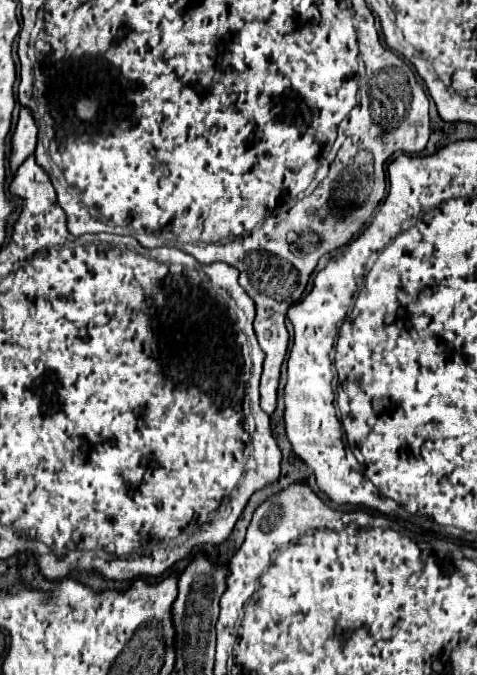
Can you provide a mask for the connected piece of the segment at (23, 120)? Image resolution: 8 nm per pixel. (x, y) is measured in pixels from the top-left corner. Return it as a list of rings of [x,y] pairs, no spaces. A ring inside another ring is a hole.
[[[22,106],[20,116],[18,116],[18,124],[16,124],[16,132],[12,136],[12,156],[10,156],[12,172],[16,172],[18,166],[26,160],[26,156],[30,156],[34,152],[36,132],[38,132],[38,128],[36,128],[32,110]]]

